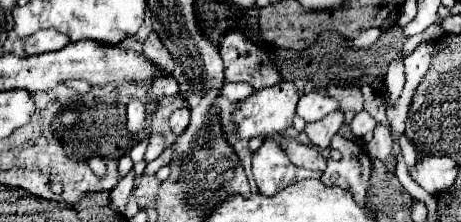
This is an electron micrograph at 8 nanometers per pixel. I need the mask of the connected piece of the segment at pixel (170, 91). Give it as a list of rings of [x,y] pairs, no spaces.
[[[161,77],[157,79],[157,85],[151,85],[151,87],[159,87],[161,95],[165,97],[175,97],[179,93],[179,85],[173,81],[173,77]]]

